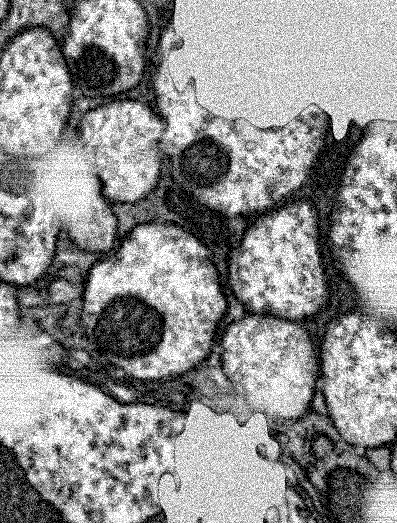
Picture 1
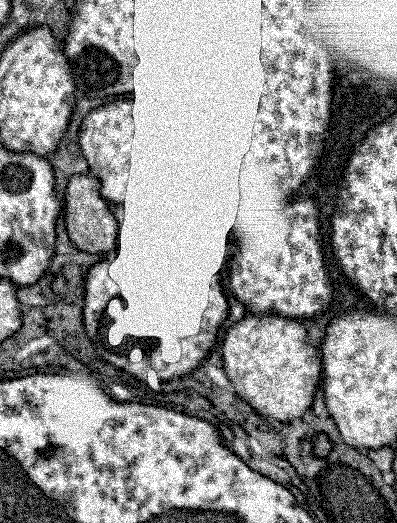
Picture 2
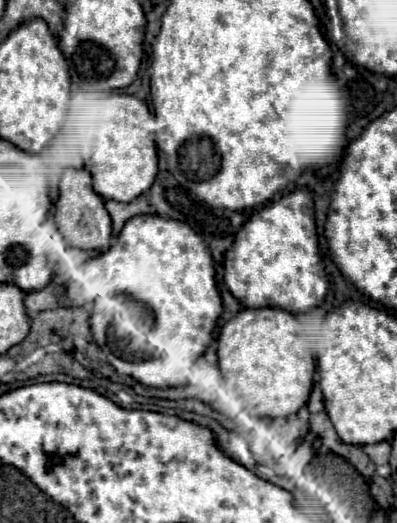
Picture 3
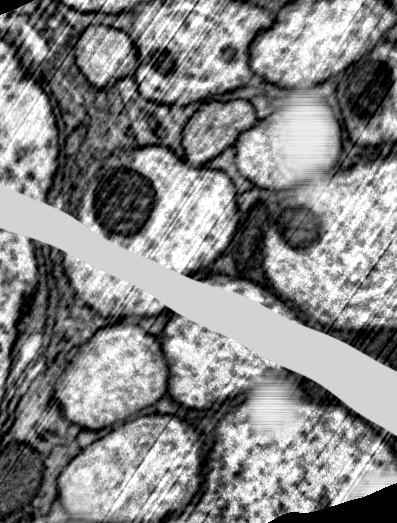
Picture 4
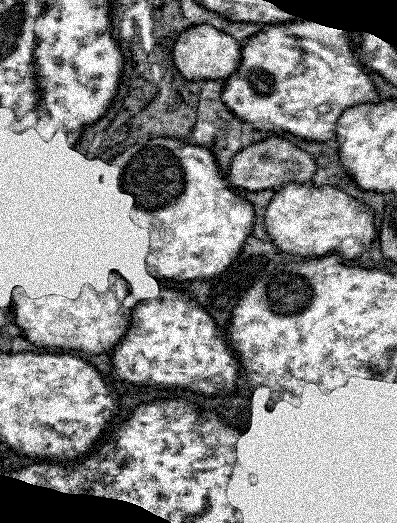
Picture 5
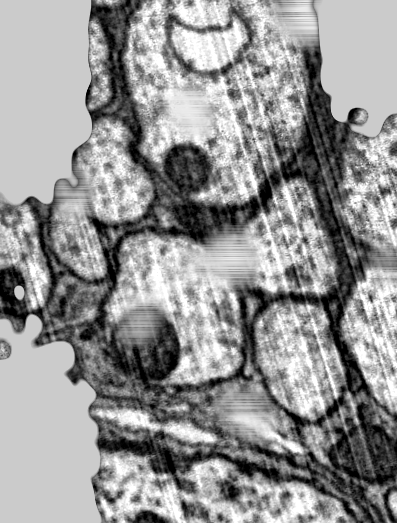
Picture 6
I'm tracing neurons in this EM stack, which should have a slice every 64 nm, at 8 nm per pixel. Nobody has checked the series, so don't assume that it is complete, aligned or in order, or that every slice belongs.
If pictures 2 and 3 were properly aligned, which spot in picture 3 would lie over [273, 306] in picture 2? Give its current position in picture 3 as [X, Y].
[267, 300]

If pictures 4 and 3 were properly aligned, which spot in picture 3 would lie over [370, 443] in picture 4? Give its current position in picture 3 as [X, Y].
[394, 124]

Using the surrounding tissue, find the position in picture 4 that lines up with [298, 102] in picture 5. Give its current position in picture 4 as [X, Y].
[203, 63]

